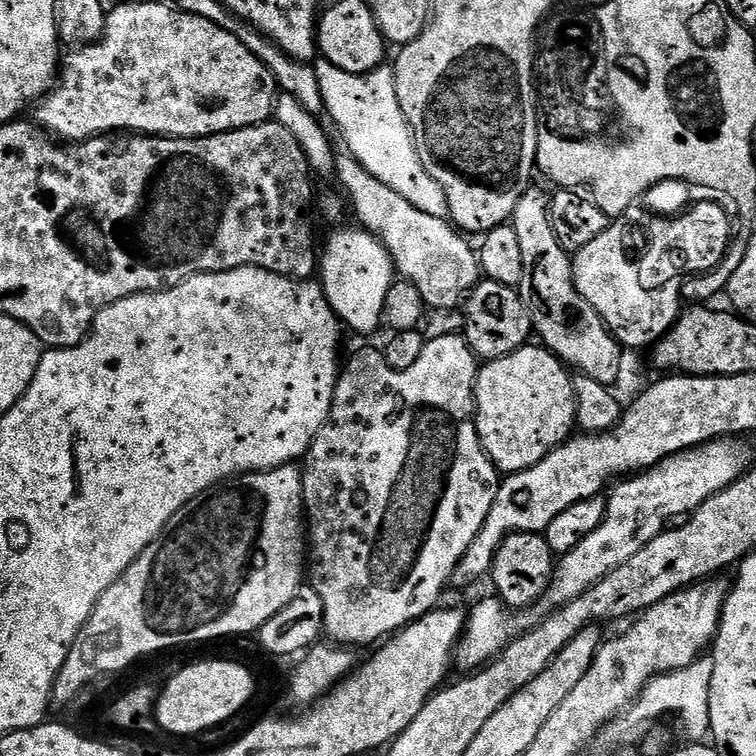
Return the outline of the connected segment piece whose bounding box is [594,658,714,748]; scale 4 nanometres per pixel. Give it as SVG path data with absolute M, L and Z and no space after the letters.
M701 658L695 660L690 666L673 672L663 672L655 676L641 690L640 696L626 712L620 713L601 730L596 737L595 747L620 748L623 744L630 744L634 740L639 741L649 731L651 720L660 720L663 716L677 716L684 727L687 739L692 742L700 742L711 733L710 726L710 678L714 674L714 666L711 659Z

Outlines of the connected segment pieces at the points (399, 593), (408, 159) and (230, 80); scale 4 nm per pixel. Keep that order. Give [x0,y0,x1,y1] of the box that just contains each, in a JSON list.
[[302,335,502,646],[314,58,448,218],[35,2,278,142]]

